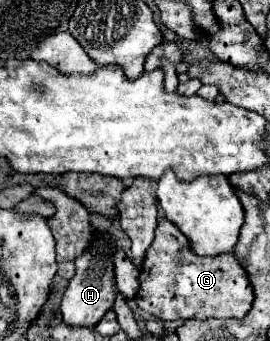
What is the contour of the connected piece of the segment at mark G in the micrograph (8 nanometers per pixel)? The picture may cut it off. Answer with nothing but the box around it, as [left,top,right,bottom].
[136,219,254,319]

